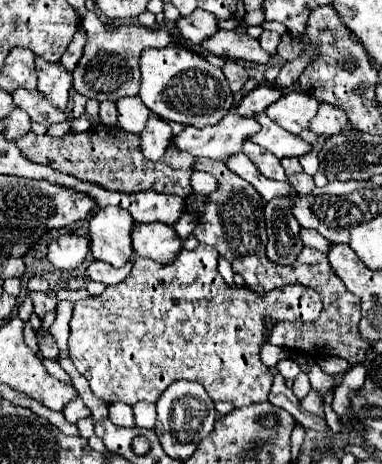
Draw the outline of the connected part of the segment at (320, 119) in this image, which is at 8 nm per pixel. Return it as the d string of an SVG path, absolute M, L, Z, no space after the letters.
M319 102L319 110L317 110L315 118L309 124L309 128L315 134L323 134L323 136L339 134L347 126L349 126L347 114L337 106L329 106L327 102Z

